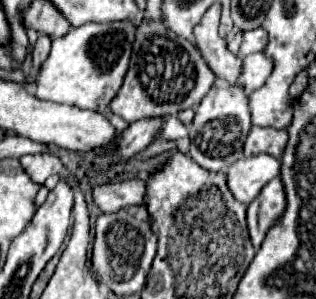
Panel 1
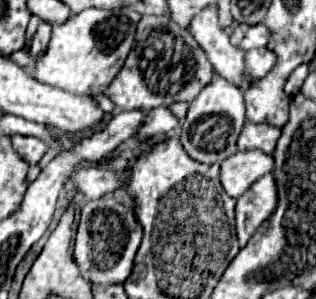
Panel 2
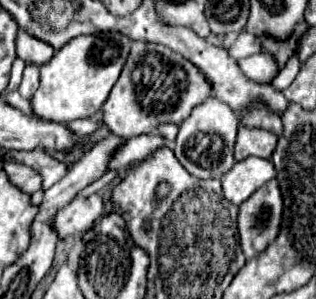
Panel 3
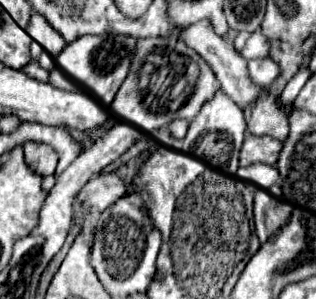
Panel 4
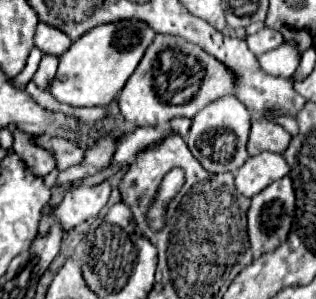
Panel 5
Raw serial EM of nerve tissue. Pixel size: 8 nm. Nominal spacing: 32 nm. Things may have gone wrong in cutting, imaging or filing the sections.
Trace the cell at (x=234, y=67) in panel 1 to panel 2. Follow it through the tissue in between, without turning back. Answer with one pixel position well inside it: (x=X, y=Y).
(x=229, y=60)

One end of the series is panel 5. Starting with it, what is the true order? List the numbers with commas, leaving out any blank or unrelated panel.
5, 3, 4, 2, 1

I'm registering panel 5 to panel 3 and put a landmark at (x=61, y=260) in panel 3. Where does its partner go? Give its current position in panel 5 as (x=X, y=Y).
(x=69, y=247)

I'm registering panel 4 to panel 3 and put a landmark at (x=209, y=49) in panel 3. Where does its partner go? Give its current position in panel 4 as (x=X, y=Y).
(x=224, y=45)

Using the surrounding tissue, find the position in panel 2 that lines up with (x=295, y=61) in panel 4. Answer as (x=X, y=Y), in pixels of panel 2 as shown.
(x=298, y=52)

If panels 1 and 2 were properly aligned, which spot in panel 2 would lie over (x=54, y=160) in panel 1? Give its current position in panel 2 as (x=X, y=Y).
(x=46, y=142)

